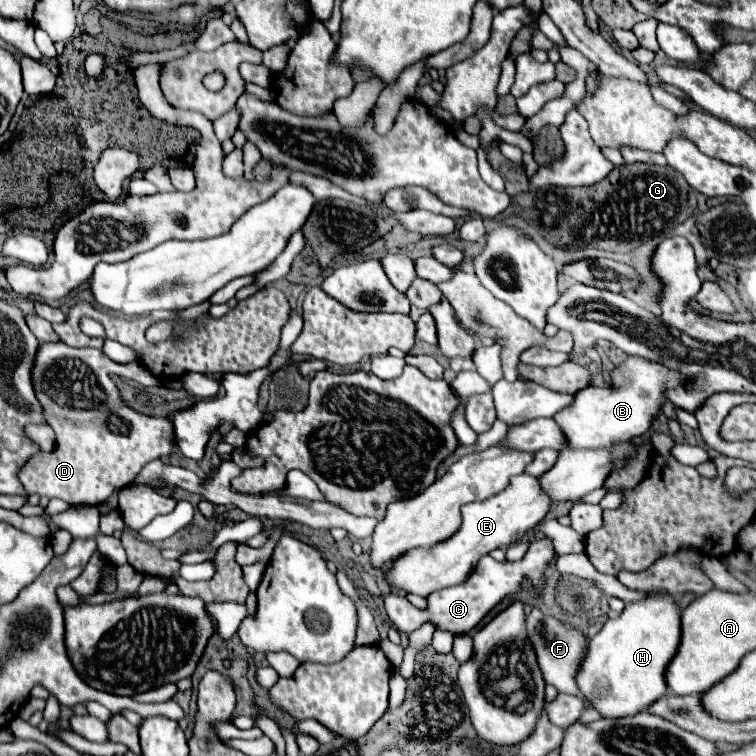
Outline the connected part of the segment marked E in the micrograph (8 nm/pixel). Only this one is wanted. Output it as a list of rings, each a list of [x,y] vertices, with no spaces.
[[[521,472],[511,478],[507,488],[503,492],[497,492],[495,496],[483,500],[483,502],[471,502],[461,508],[463,512],[463,524],[451,540],[445,540],[443,544],[437,544],[431,550],[415,550],[407,552],[407,556],[401,556],[395,566],[391,566],[387,580],[393,588],[405,590],[409,594],[417,596],[429,596],[435,590],[455,586],[463,582],[471,570],[477,566],[479,558],[489,554],[495,548],[507,548],[509,544],[519,542],[531,526],[541,522],[551,508],[551,498],[541,488],[541,482],[537,476],[531,476],[527,472]]]

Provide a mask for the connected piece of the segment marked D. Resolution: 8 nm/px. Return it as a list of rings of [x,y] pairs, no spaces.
[[[39,342],[31,380],[37,400],[43,406],[43,418],[57,434],[57,448],[51,454],[35,454],[31,456],[21,470],[17,472],[19,482],[23,484],[27,496],[39,494],[41,498],[61,498],[71,506],[77,504],[103,504],[115,490],[123,488],[119,492],[119,512],[127,528],[139,530],[147,522],[157,515],[172,512],[178,500],[171,496],[161,496],[149,486],[131,484],[135,476],[141,472],[141,468],[161,456],[171,456],[175,452],[175,436],[173,436],[173,424],[165,416],[145,416],[129,406],[123,404],[117,386],[109,378],[107,372],[95,372],[93,370],[93,356],[87,352],[89,348],[71,348],[63,342]]]

